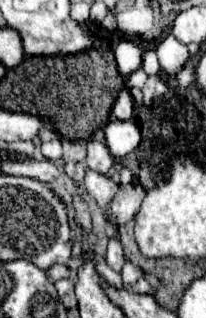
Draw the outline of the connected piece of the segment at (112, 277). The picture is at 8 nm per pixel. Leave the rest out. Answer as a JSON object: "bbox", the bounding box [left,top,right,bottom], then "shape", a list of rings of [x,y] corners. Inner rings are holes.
{"bbox":[96,257,124,289],"shape":[[[96,257],[96,267],[98,267],[98,273],[100,273],[112,287],[116,287],[116,289],[124,289],[122,279],[120,279],[120,273],[112,271],[112,269],[106,265],[106,261],[104,261],[102,257]]]}

